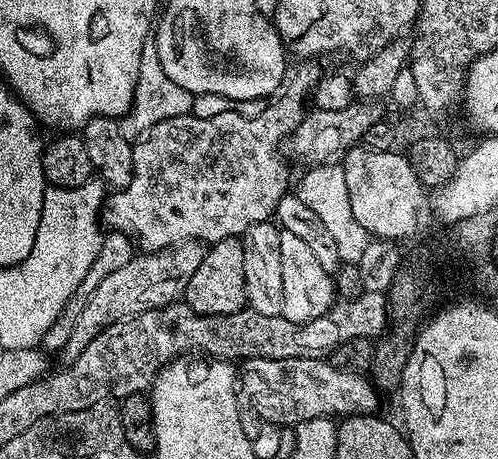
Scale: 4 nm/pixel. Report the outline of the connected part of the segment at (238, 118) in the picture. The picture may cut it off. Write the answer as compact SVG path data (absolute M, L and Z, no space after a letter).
M303 65L296 75L294 72L285 87L287 95L280 94L271 101L276 103L268 102L268 107L260 115L242 115L235 111L239 109L229 109L225 113L217 113L217 117L189 114L169 117L169 121L153 125L153 129L134 140L133 177L127 187L118 188L110 196L105 211L106 226L112 231L123 232L137 241L144 252L150 253L165 251L185 239L197 239L204 245L222 239L237 239L253 225L268 222L274 216L281 197L289 191L287 163L279 150L284 149L302 123L305 114L303 98L312 94L317 82L317 74L311 67L314 66Z

